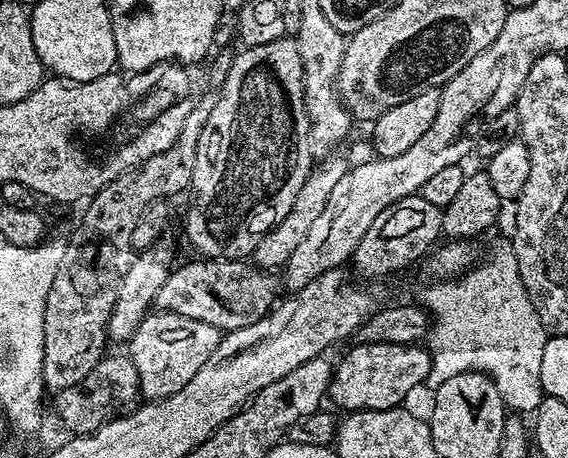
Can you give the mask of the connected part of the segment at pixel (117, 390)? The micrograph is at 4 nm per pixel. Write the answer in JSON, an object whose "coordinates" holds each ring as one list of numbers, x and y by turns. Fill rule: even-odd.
{"coordinates":[[106,355,96,363,90,374,84,376,84,379,75,386,58,391,53,399,55,407,58,408,58,417,71,429,69,432,81,435,95,433,115,417,125,414,139,397,136,367,130,362,129,356]]}

